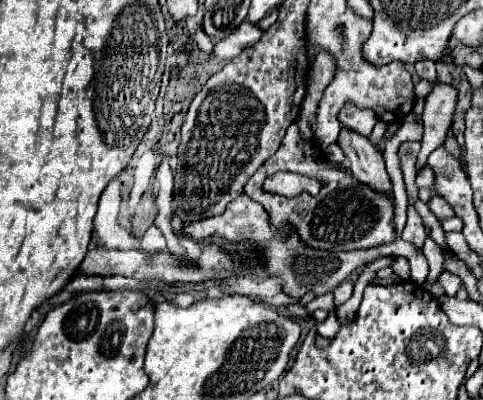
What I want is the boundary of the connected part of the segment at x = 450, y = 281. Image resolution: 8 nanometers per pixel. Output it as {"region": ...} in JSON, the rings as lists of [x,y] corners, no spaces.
{"region":[[[442,273],[442,277],[438,279],[440,281],[440,285],[444,287],[444,291],[446,291],[446,295],[448,297],[456,297],[456,293],[460,291],[460,287],[462,287],[462,279],[458,277],[458,275],[454,275],[454,273]]]}

